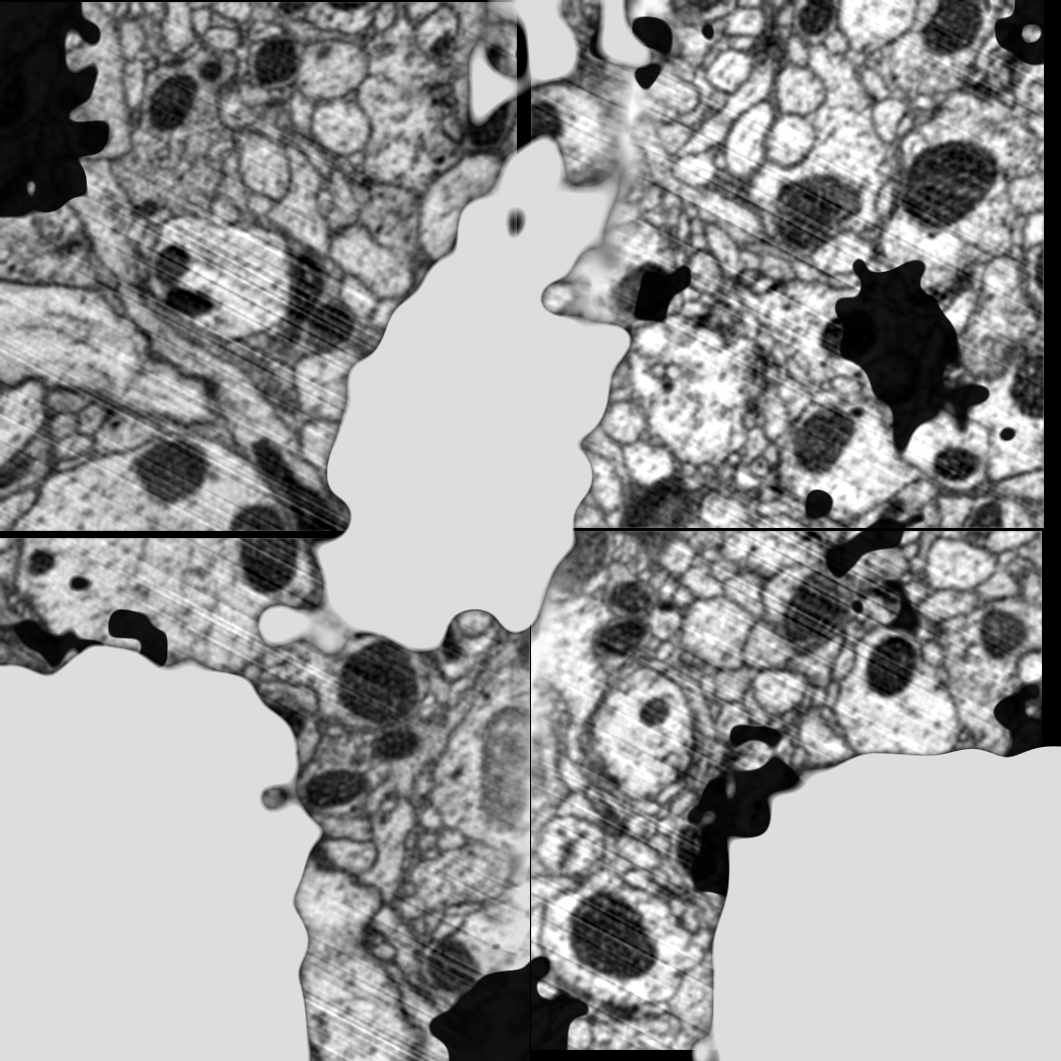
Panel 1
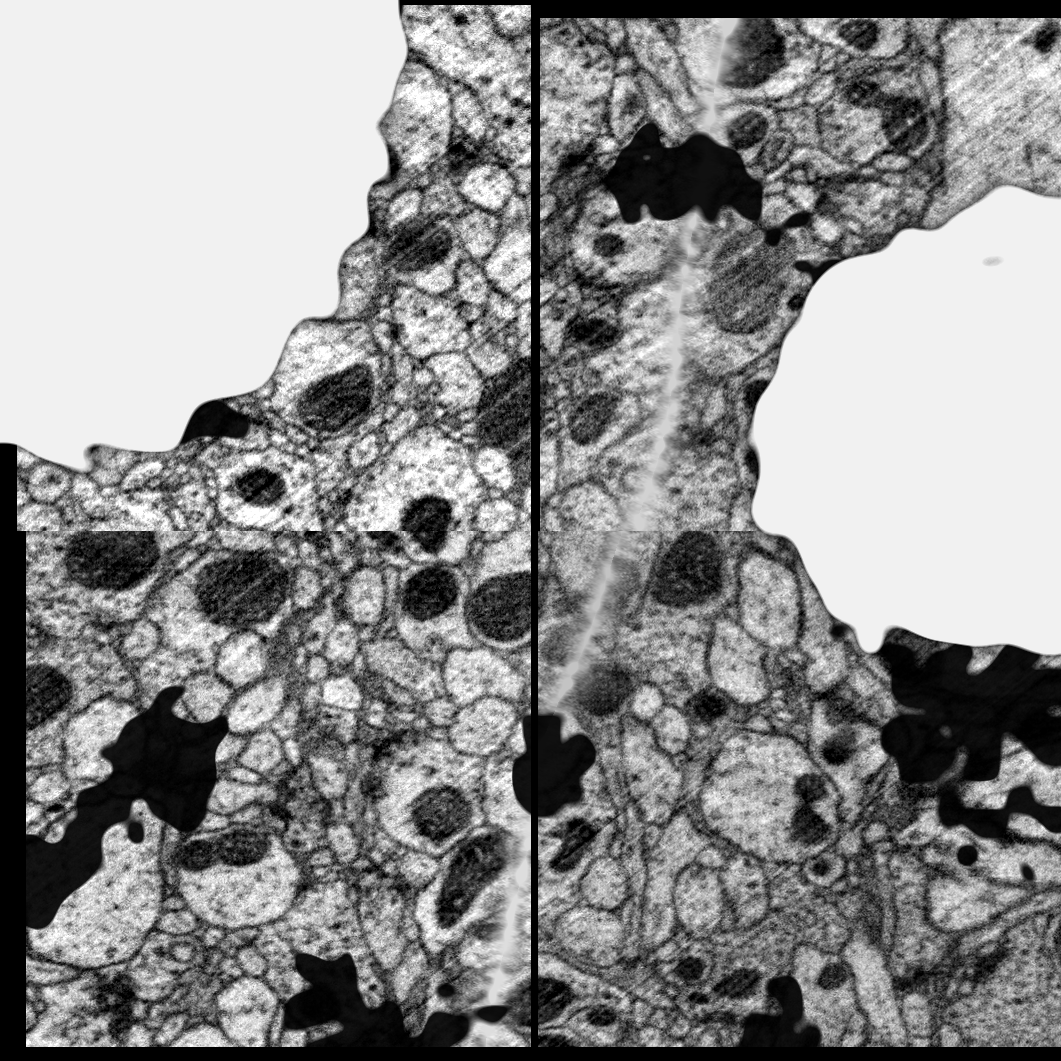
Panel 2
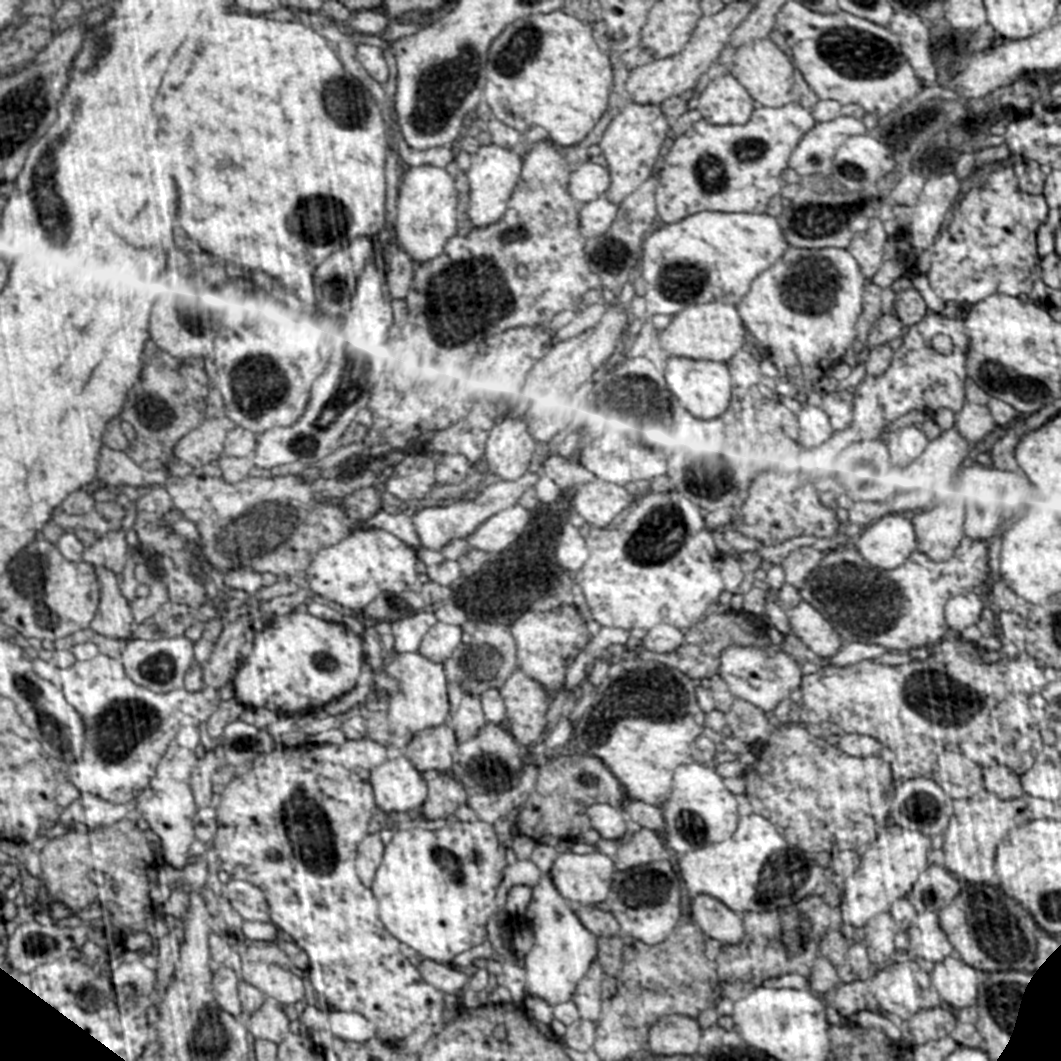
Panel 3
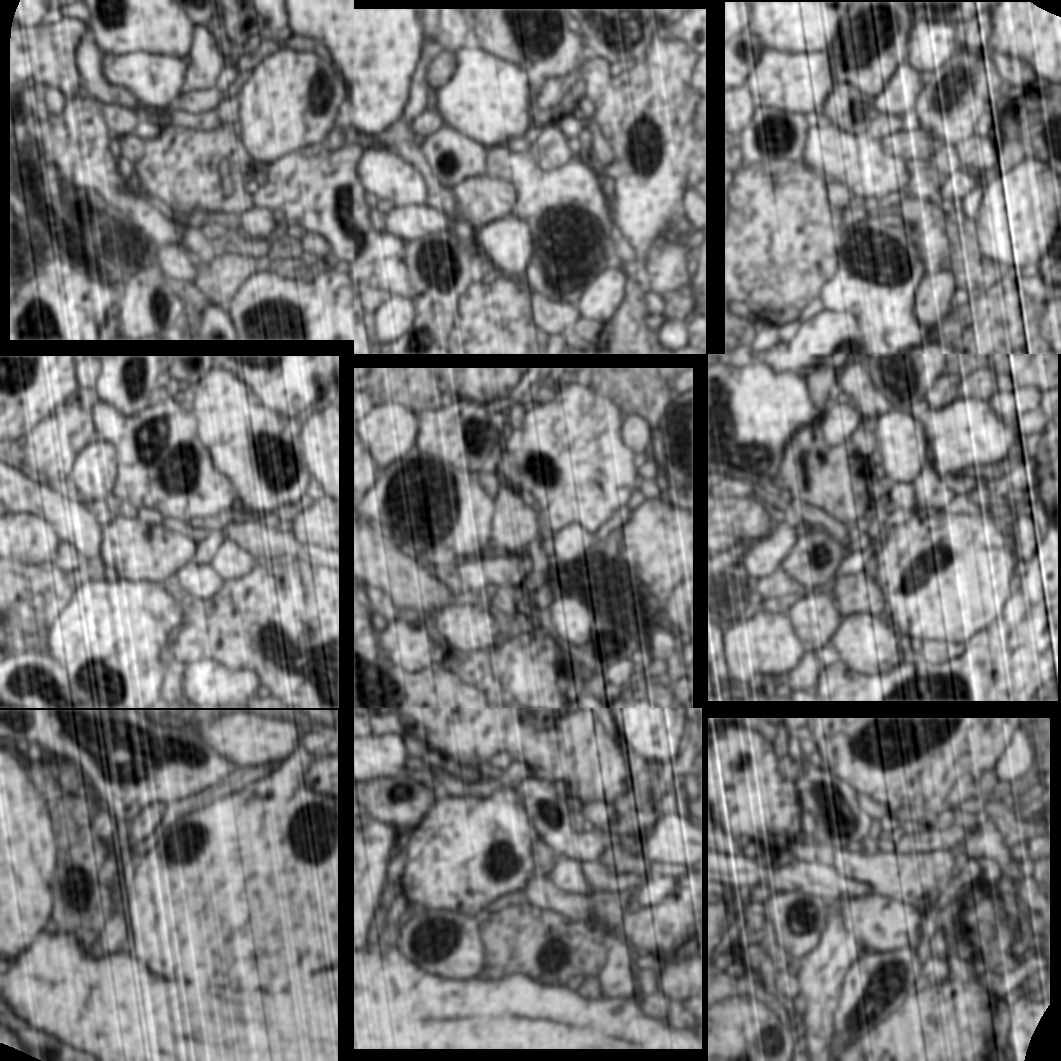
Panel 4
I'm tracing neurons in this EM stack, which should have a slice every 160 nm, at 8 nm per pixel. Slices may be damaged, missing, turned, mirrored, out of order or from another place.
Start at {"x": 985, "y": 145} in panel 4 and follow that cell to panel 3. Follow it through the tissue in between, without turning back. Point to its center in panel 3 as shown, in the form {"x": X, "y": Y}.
{"x": 851, "y": 996}

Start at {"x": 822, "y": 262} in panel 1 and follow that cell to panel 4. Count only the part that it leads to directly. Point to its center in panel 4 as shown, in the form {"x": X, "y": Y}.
{"x": 600, "y": 302}

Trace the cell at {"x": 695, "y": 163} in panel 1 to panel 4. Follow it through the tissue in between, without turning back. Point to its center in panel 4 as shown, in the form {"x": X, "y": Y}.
{"x": 394, "y": 318}

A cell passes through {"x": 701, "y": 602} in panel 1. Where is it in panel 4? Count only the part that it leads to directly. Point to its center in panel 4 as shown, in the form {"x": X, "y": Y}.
{"x": 766, "y": 641}

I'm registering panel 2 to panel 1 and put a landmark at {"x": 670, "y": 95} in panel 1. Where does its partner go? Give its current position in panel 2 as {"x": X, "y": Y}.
{"x": 320, "y": 764}

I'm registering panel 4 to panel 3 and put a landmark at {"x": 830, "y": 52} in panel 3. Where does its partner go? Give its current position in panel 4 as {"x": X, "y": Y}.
{"x": 22, "y": 384}

